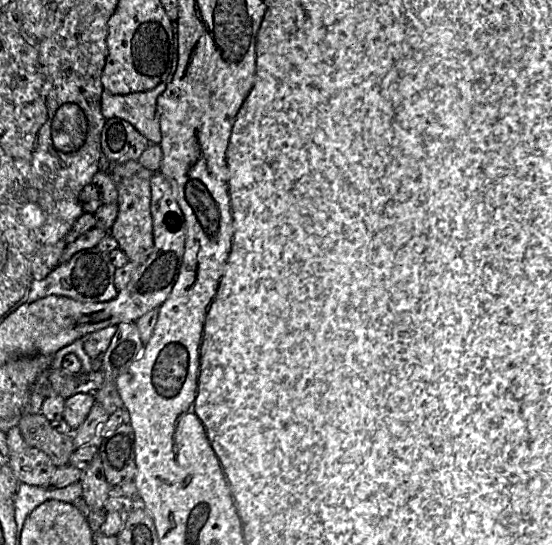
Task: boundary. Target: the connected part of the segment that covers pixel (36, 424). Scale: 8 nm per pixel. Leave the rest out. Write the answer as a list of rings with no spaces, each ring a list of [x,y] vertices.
[[[42,413],[23,415],[17,427],[28,447],[46,453],[56,467],[69,464],[73,453],[73,435],[64,435],[51,427]]]

